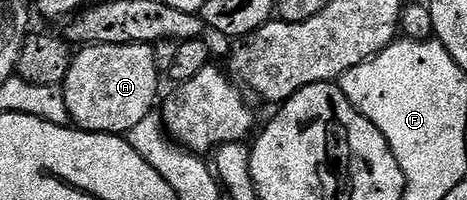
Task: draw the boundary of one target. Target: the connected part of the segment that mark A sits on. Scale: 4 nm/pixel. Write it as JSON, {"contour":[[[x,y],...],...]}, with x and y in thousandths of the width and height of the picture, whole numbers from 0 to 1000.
{"contour":[[[278,215],[276,225],[180,230],[158,260],[148,365],[133,415],[139,545],[148,545],[152,615],[171,655],[195,655],[203,675],[270,680],[310,585],[332,550],[332,490],[340,475],[345,370],[330,295],[330,230],[321,215]]]}

